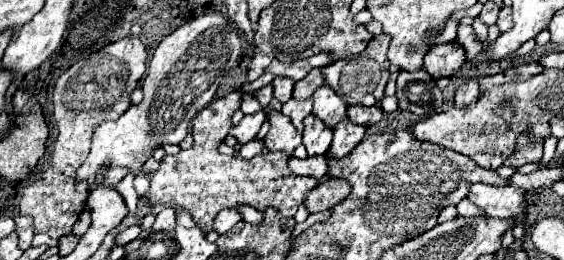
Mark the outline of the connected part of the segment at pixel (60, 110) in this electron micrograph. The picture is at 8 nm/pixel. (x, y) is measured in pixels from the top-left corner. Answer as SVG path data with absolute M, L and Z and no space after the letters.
M127 36L111 42L89 58L75 62L57 78L53 88L53 116L59 128L55 150L41 178L31 182L33 194L29 194L29 186L25 186L23 198L19 202L19 212L35 220L35 232L45 232L55 240L71 232L89 195L85 182L84 187L75 182L75 172L89 154L89 138L93 126L101 124L103 120L117 120L121 114L127 112L127 108L131 106L131 92L137 88L139 78L145 74L145 68L145 44L137 36Z

